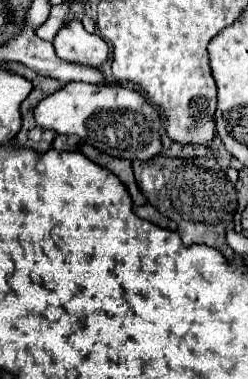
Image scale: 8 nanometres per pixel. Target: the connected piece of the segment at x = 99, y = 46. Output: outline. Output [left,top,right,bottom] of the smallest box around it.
[53,19,109,67]

